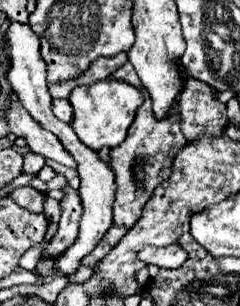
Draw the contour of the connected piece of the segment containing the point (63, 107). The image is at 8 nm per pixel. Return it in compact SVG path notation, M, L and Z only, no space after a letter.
M52 100L52 112L62 122L70 124L74 120L74 112L72 112L72 106L68 100Z

